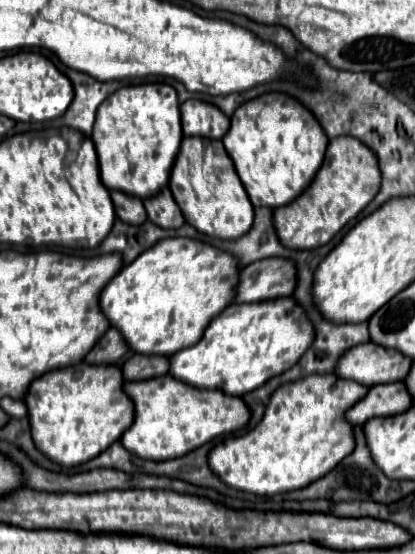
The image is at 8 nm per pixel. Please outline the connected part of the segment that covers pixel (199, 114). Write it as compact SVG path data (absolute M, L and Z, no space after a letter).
M190 98L180 106L184 136L222 138L228 132L230 118L214 104Z

